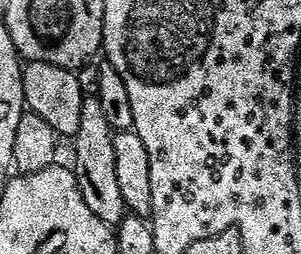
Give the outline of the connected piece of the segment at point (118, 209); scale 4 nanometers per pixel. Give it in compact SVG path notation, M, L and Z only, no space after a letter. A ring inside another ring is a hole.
M87 97L80 109L80 129L72 137L74 143L74 163L72 170L78 177L80 193L84 193L84 201L100 221L109 227L117 228L128 214L124 193L120 193L120 185L116 178L116 132L108 125L108 116L97 97Z

